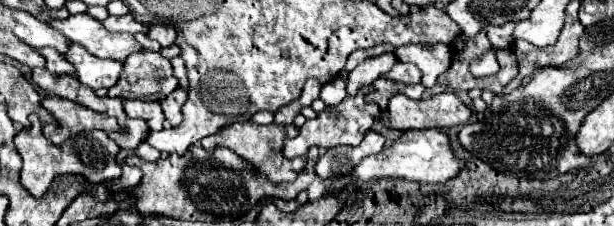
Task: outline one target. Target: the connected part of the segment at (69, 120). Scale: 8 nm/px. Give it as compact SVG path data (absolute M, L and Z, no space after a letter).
M57 96L43 98L43 108L57 118L57 126L55 124L43 126L45 138L53 144L63 144L69 136L83 130L105 130L105 132L121 130L115 118L97 114L95 110L89 110L87 106L69 102L65 98L57 98Z

